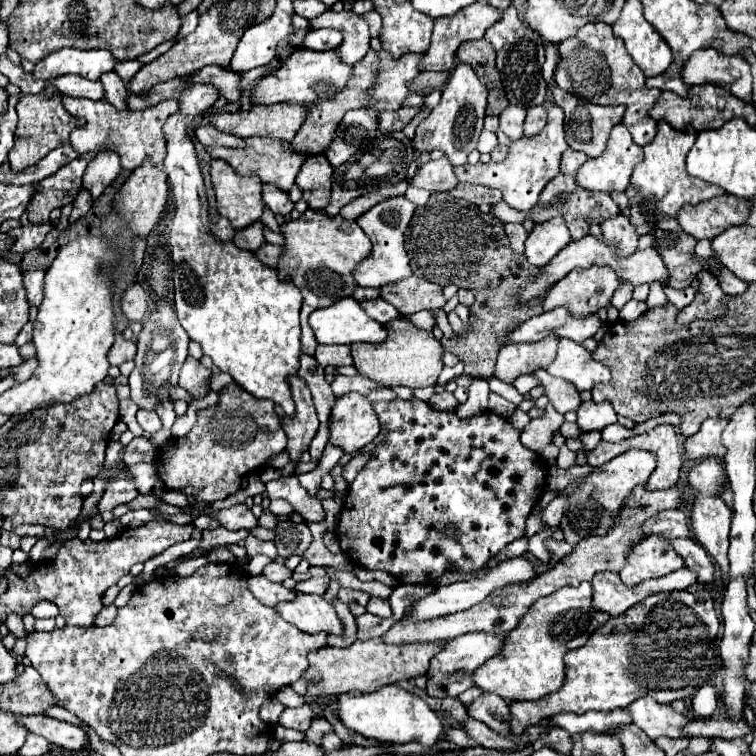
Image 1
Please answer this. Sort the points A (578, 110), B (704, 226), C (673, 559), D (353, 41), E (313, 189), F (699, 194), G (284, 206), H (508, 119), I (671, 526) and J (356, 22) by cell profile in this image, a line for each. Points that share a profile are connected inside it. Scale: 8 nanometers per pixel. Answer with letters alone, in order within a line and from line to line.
A
B
C
D J
E
F
G
H
I

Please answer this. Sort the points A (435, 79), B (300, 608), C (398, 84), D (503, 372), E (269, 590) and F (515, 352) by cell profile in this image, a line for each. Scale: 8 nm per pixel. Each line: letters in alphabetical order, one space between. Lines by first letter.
A
B
C
D F
E

